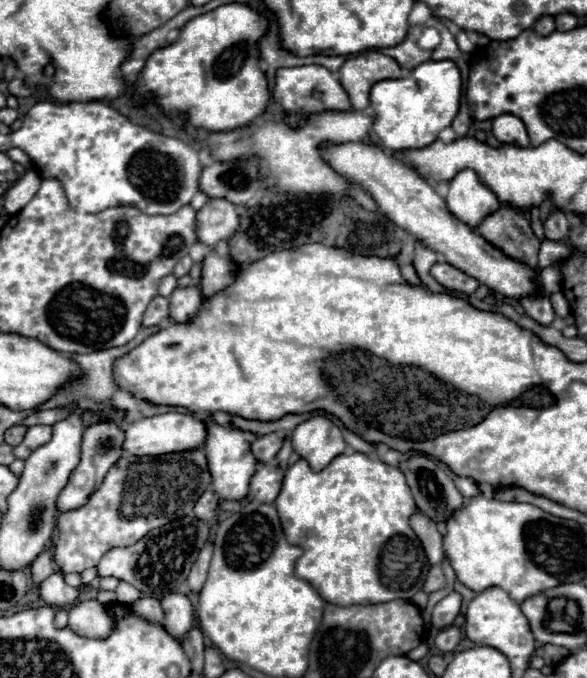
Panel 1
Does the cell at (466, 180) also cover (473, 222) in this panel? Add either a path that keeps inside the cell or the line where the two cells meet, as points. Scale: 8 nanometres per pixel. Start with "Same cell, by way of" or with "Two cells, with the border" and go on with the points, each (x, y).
Same cell, by way of (471, 201)

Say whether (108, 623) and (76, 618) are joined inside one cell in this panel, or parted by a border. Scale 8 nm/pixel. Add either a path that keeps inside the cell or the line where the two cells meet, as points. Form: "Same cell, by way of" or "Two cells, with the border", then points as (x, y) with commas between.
Same cell, by way of (92, 626)

